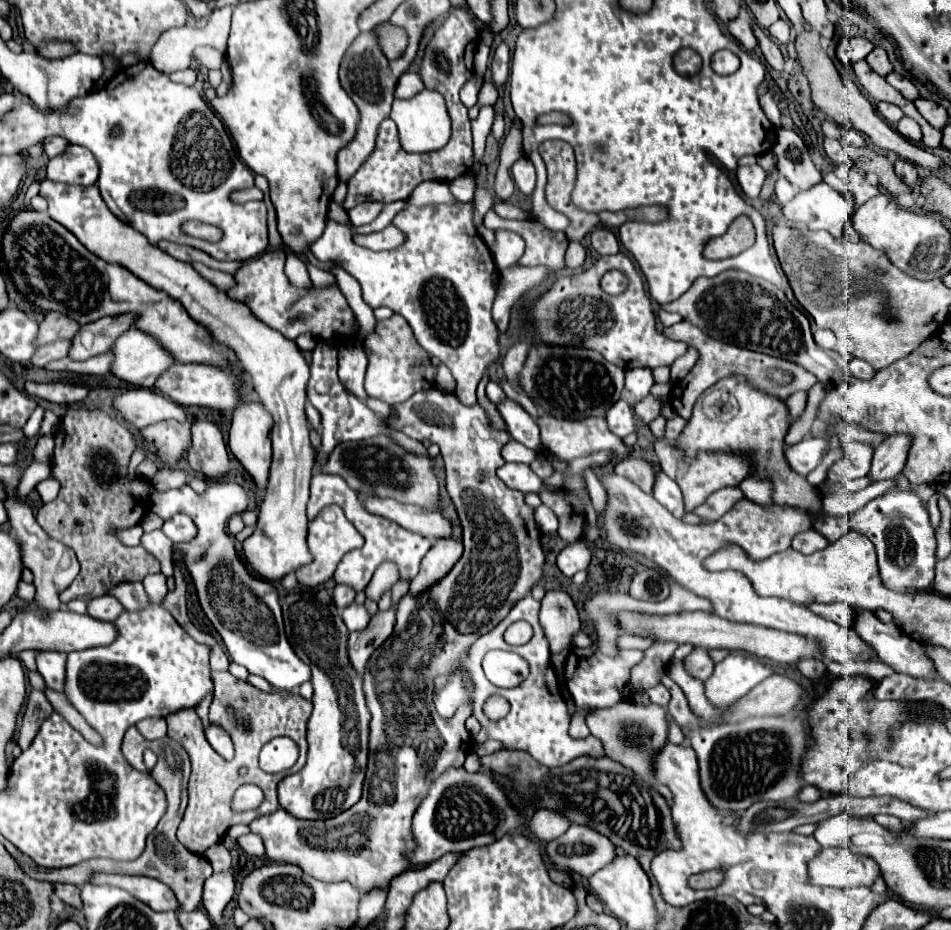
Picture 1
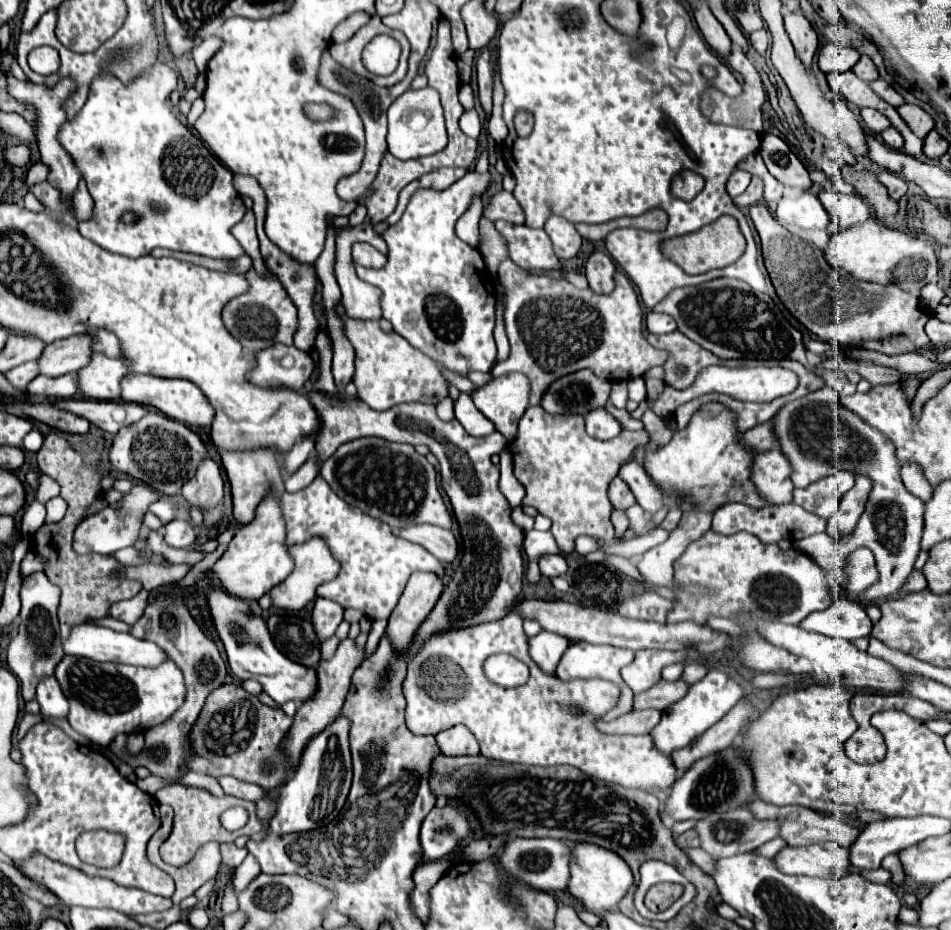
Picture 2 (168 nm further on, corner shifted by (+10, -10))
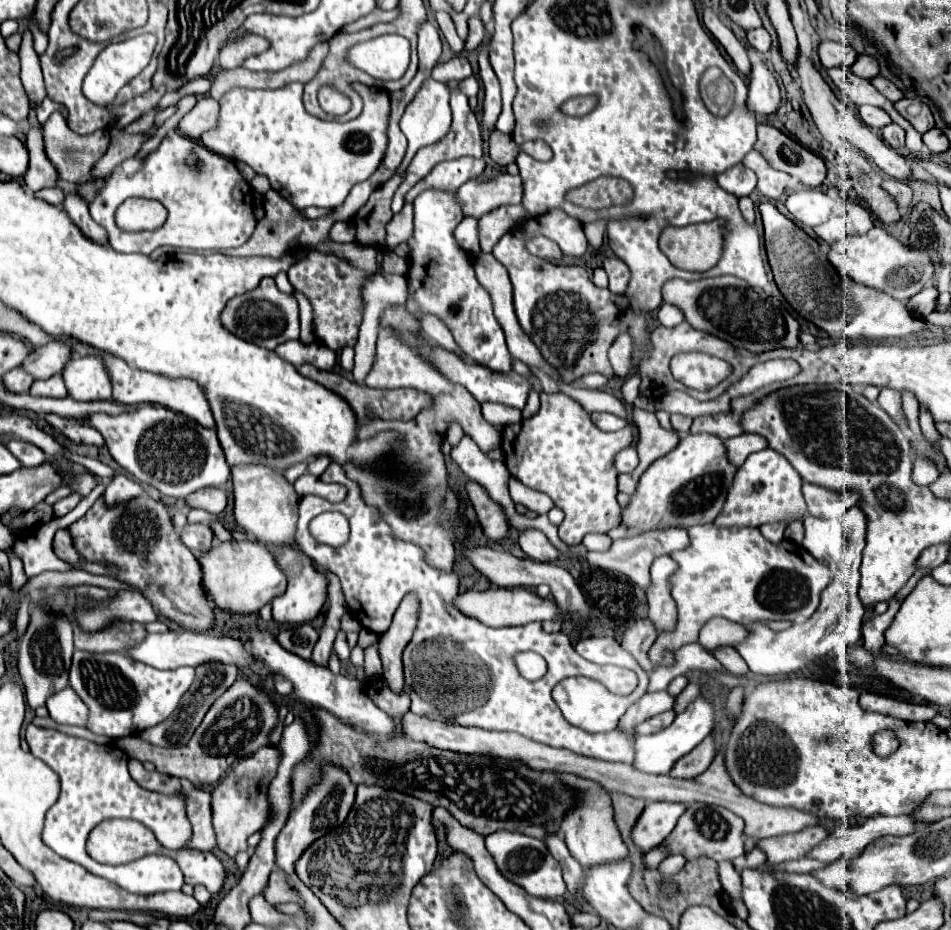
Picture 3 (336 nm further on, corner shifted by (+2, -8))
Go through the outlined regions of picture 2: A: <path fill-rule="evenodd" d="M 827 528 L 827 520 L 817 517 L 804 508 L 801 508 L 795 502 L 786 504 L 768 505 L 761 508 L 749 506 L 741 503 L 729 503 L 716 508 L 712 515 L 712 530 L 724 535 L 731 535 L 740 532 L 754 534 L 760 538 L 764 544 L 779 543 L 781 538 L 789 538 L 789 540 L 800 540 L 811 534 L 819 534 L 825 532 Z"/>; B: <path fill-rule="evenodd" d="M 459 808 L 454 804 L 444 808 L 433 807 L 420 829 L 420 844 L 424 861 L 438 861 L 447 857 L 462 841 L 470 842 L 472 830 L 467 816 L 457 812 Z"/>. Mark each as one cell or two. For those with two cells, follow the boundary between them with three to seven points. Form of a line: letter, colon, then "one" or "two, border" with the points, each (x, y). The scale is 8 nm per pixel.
A: one
B: one

